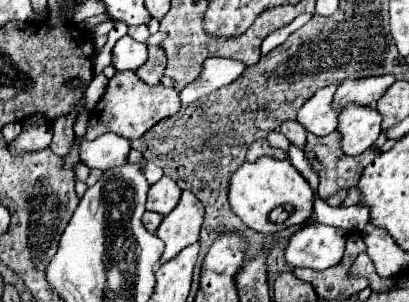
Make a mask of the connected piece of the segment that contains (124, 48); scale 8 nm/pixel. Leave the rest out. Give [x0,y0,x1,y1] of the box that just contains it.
[113,35,147,71]

